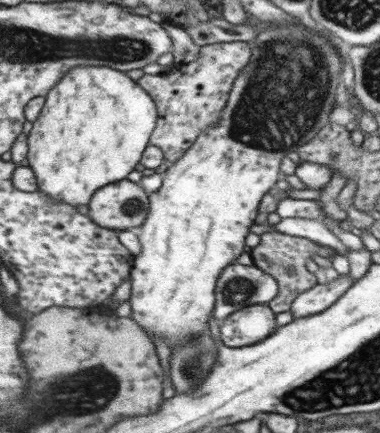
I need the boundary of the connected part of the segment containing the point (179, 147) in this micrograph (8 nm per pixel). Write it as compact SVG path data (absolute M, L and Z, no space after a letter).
M231 41L200 46L200 59L194 63L174 63L164 73L143 75L137 82L155 97L159 108L158 128L151 136L151 145L162 149L165 159L175 162L194 146L195 141L216 125L228 100L232 82L250 61L249 42Z

